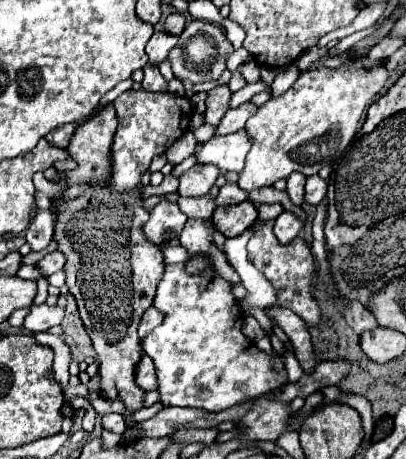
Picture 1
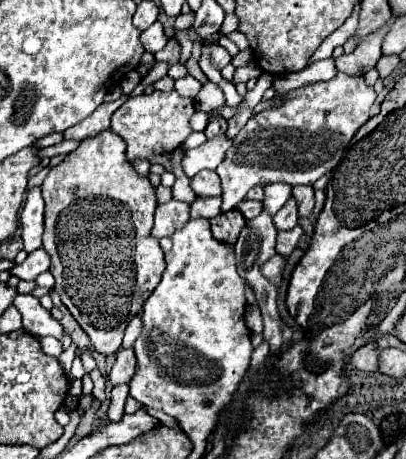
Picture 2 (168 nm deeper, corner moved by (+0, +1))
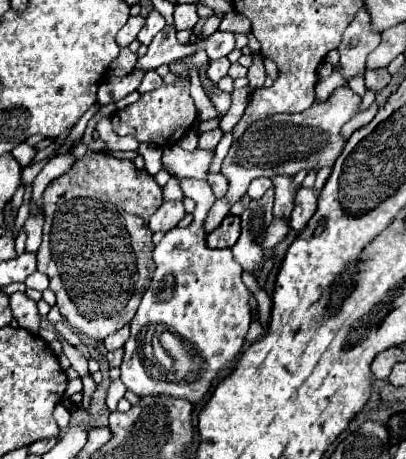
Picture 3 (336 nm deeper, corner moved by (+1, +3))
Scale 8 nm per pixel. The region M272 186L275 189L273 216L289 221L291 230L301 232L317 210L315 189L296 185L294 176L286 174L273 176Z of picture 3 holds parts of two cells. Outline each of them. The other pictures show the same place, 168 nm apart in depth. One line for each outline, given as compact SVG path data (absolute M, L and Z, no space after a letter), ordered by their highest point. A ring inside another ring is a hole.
M286 174L273 176L272 186L275 189L273 216L290 221L295 196L299 189L294 182L294 176L286 176Z
M299 186L295 196L293 212L289 221L290 229L301 232L311 220L318 205L318 194L315 189Z

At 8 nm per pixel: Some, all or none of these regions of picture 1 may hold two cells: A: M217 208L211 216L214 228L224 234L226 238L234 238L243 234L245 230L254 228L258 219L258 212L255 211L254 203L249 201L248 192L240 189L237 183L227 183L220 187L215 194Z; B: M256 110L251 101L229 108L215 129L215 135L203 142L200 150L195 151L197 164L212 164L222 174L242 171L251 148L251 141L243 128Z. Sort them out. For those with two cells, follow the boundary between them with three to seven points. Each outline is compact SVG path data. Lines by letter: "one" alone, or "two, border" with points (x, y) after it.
A: two, border (248, 201), (244, 200), (235, 204), (217, 206)
B: two, border (243, 129), (226, 134), (215, 134)

